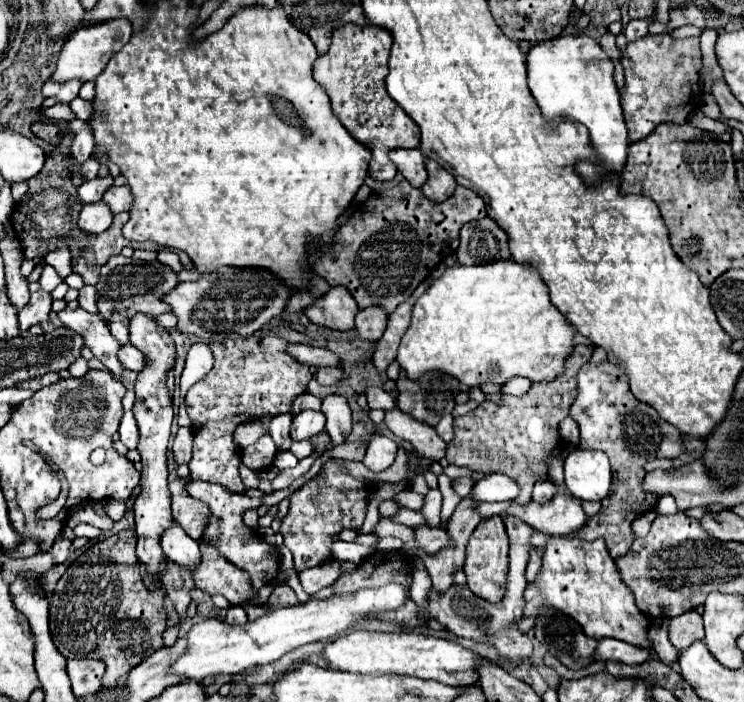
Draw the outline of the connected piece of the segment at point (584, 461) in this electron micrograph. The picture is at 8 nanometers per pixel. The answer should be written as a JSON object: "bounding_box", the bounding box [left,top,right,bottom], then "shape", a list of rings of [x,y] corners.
{"bounding_box":[564,448,612,502],"shape":[[[576,448],[564,460],[564,484],[580,500],[600,502],[612,482],[612,470],[608,456],[598,450]]]}

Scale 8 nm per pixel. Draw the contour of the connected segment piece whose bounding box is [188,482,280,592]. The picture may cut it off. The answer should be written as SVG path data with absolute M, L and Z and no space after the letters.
M188 482L188 492L190 492L190 496L202 500L210 508L210 520L204 528L202 540L216 546L221 555L236 568L246 570L252 576L252 586L256 592L264 584L274 580L274 576L278 574L278 568L280 568L278 550L270 544L264 544L262 540L258 540L257 536L244 533L244 530L250 530L250 528L243 522L243 513L250 508L260 507L262 500L249 498L244 494L230 494L224 487L218 484L206 484L206 482Z

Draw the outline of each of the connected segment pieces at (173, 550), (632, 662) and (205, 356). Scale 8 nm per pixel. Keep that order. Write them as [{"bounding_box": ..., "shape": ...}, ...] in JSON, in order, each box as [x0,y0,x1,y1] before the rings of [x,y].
[{"bounding_box":[162,522,202,570],"shape":[[[176,522],[172,524],[172,528],[168,528],[164,532],[162,548],[170,562],[174,562],[186,570],[194,570],[194,564],[198,564],[198,560],[202,558],[198,542],[192,540]]]},{"bounding_box":[596,638,650,666],"shape":[[[602,638],[598,640],[598,648],[596,648],[596,660],[614,660],[614,662],[622,662],[622,664],[628,664],[628,666],[636,666],[636,664],[642,664],[650,658],[650,650],[646,648],[638,648],[638,646],[632,646],[632,644],[626,644],[622,640],[616,640],[616,638]]]},{"bounding_box":[180,344,214,396],"shape":[[[208,344],[190,346],[186,366],[184,366],[184,372],[180,378],[180,394],[184,396],[194,382],[204,378],[210,372],[212,364],[214,364],[214,360],[212,360],[212,352],[210,352]]]}]

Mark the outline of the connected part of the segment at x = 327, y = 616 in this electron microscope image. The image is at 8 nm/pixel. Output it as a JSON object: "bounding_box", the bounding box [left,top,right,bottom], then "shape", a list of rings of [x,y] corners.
{"bounding_box":[172,584,406,680],"shape":[[[388,584],[376,590],[360,590],[354,594],[332,596],[330,600],[310,598],[310,602],[306,604],[272,610],[270,614],[264,614],[262,618],[252,620],[244,626],[230,626],[224,620],[208,618],[192,626],[192,630],[188,632],[188,650],[182,658],[174,662],[172,670],[194,680],[204,680],[216,674],[232,676],[252,666],[270,664],[302,644],[326,640],[334,634],[340,634],[370,614],[396,610],[404,602],[406,602],[406,590],[400,584]]]}

